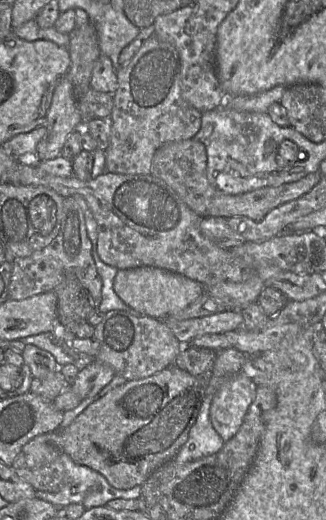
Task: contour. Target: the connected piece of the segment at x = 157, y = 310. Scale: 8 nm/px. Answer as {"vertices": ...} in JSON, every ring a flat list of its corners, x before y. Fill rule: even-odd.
{"vertices":[[142,266,119,270,114,279,114,291,124,303,143,315,164,320,197,300,203,294,204,287,183,275,157,267]]}

